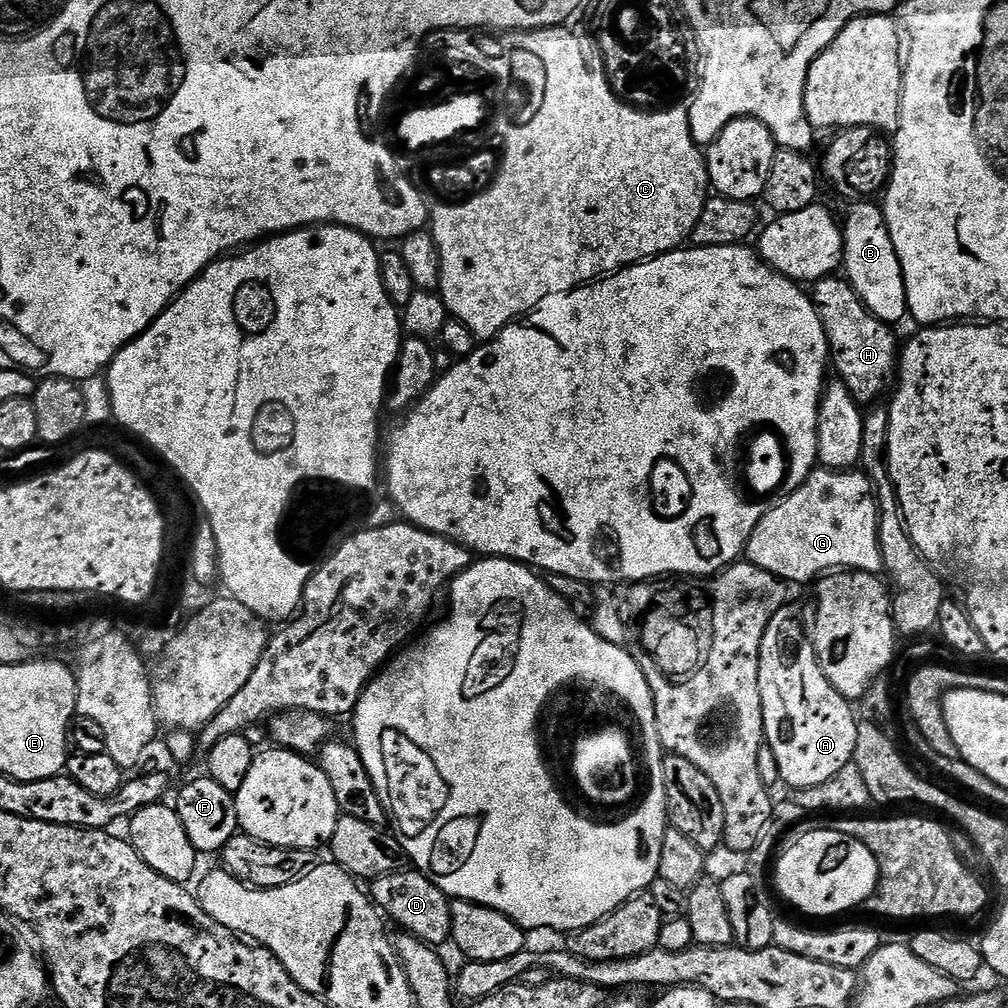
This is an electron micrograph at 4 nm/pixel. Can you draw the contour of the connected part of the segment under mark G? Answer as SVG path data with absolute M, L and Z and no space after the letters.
M817 467L785 500L779 500L754 526L746 549L747 563L774 574L782 582L811 585L817 578L833 570L853 572L884 572L884 559L878 542L879 511L872 481L860 470L833 470Z

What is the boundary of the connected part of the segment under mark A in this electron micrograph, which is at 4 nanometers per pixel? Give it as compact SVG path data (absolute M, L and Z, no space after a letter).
M777 607L775 614L766 626L766 634L760 647L760 665L758 666L758 690L762 694L762 718L764 719L764 739L774 752L774 758L780 767L780 779L789 784L789 789L818 786L842 766L853 763L852 755L858 738L858 716L852 713L853 705L822 674L822 666L816 657L809 633L796 621L796 612L792 608Z

